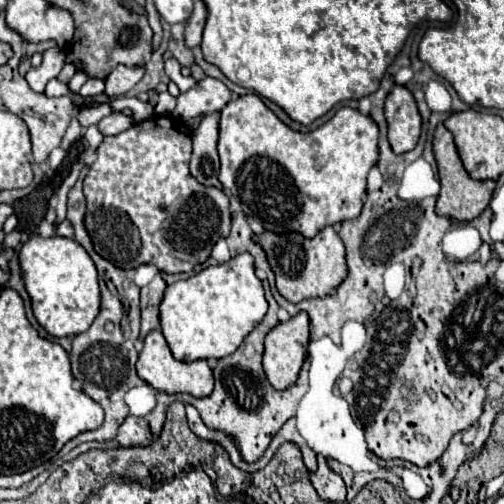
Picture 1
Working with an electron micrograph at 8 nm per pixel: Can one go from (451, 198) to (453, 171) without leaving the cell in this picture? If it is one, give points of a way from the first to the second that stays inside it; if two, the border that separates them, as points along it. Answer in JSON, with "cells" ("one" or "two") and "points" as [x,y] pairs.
{"cells":"one","points":[[448,185]]}

